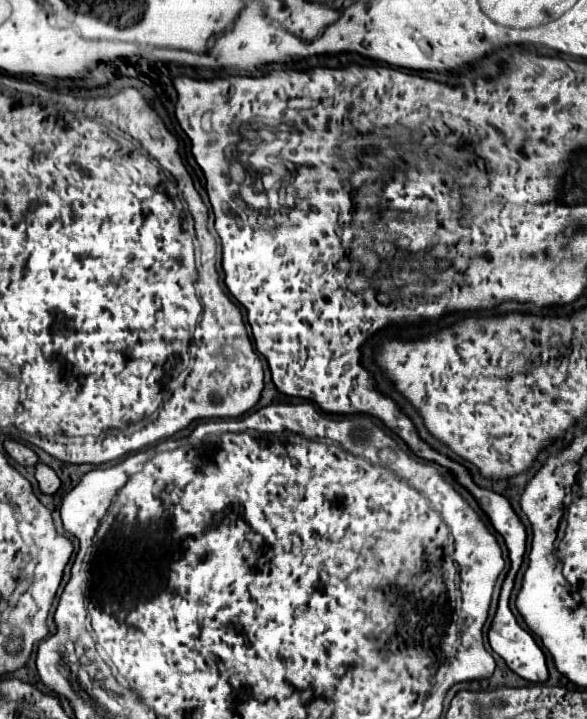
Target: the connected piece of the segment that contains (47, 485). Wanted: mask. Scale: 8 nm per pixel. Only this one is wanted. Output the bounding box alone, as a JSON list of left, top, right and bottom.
[36,463,60,493]

